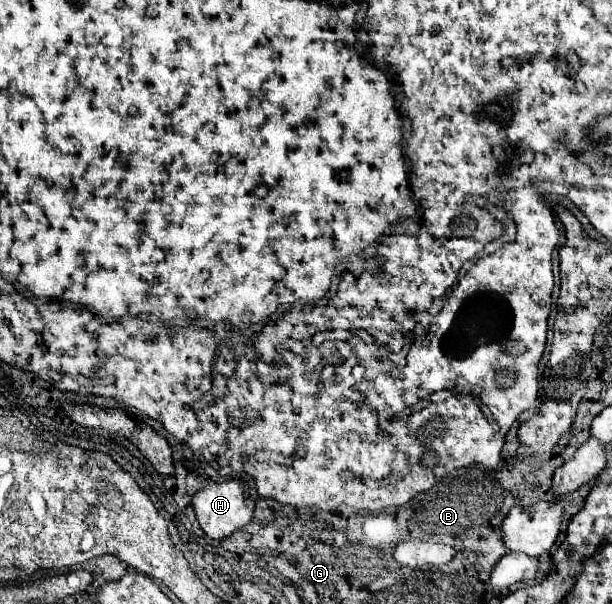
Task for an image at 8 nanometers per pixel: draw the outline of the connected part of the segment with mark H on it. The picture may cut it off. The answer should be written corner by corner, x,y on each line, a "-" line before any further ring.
230,479
230,481
208,485
208,487
200,489
194,495
192,505
194,505
194,511
196,511
196,517
198,517
202,531
212,539
224,539
224,537
232,535
234,531
248,525
252,521
252,515
254,515
254,501
248,495
246,483
240,479

